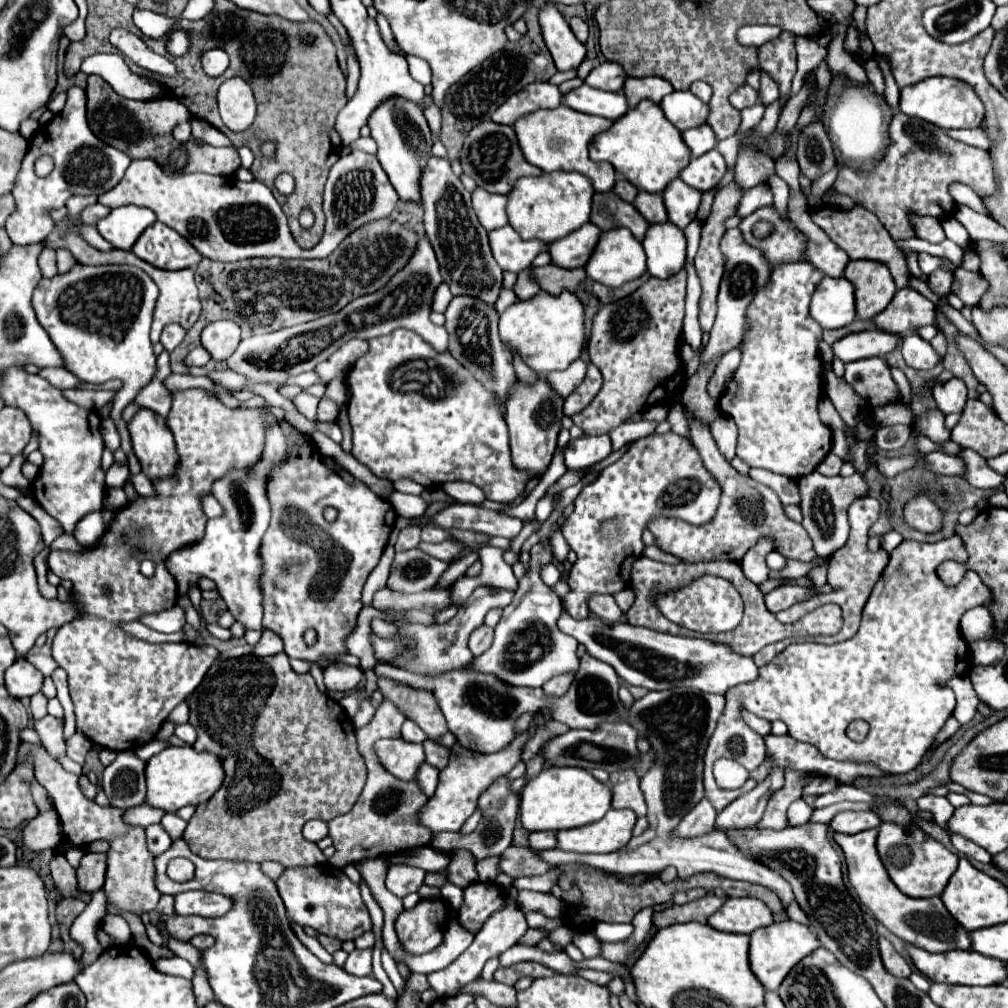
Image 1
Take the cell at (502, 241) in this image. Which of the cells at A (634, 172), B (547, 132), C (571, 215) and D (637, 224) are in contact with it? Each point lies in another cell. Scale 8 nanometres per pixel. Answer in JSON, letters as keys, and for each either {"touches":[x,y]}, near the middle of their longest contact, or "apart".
{"A":"apart","B":"apart","C":{"touches":[528,238]},"D":"apart"}

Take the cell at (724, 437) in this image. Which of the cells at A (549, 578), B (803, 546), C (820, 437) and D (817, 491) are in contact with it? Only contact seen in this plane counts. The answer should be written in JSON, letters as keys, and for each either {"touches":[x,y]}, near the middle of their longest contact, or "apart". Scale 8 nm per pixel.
{"A":"apart","B":{"touches":[717,443]},"C":{"touches":[736,427]},"D":"apart"}

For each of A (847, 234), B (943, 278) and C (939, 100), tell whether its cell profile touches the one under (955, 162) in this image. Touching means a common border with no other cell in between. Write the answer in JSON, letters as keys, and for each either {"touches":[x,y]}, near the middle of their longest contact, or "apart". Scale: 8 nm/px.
{"A":{"touches":[878,219]},"B":"apart","C":{"touches":[922,119]}}

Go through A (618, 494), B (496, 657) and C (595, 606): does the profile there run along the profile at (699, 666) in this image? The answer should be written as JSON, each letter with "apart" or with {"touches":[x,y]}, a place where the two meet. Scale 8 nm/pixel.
{"A":{"touches":[573,617]},"B":{"touches":[565,632]},"C":{"touches":[608,620]}}

